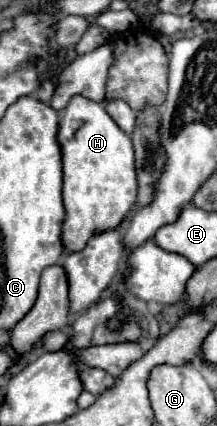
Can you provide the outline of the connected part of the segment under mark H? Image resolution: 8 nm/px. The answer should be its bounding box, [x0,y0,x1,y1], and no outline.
[58,96,138,252]

